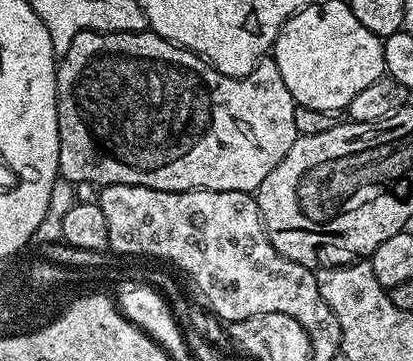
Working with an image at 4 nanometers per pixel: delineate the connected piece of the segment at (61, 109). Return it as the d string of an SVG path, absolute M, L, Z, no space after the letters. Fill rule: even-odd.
M153 31L146 32L82 32L73 38L73 46L58 61L55 74L55 97L57 98L57 122L59 123L59 174L70 184L136 184L153 190L166 192L192 192L213 190L214 192L254 193L269 178L269 170L289 154L293 142L299 137L294 122L296 107L289 86L281 78L274 58L264 58L247 76L226 76L212 64L208 64L198 52L191 52L180 44L173 44Z

